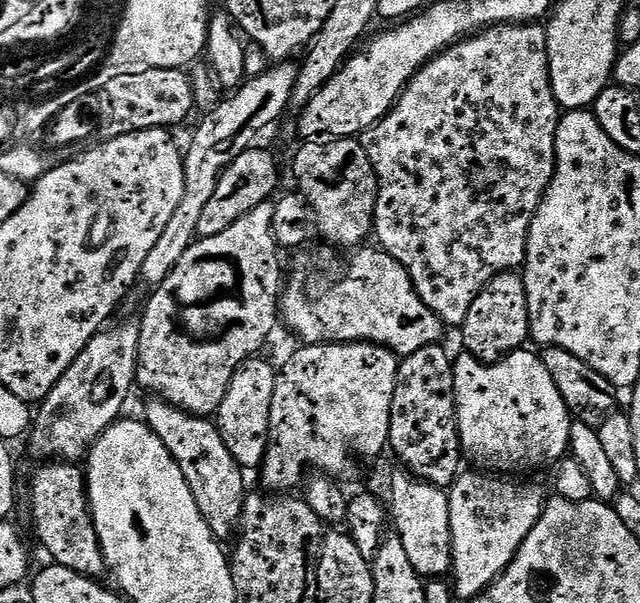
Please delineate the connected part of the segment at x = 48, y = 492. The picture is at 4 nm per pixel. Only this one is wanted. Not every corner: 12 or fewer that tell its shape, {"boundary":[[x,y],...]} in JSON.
{"boundary":[[75,462],[31,476],[31,514],[54,563],[107,572]]}

